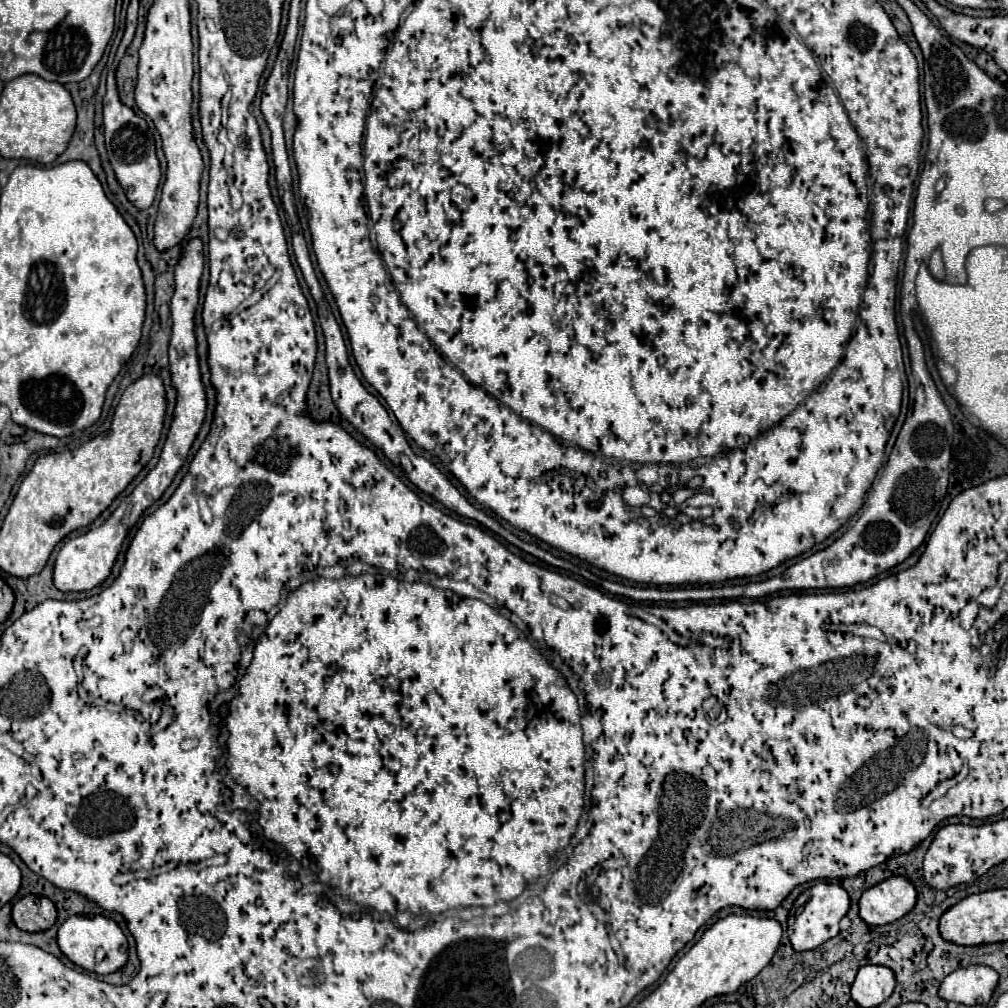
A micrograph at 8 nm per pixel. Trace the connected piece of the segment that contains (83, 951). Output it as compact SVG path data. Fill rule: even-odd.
M70 916L58 928L58 946L76 966L82 966L82 968L86 968L90 972L96 972L96 974L116 972L128 960L128 938L124 936L122 928L112 918L106 918L106 916L92 916L92 918L88 918L88 916ZM98 948L106 950L106 958L102 962L96 962L96 958L94 958Z

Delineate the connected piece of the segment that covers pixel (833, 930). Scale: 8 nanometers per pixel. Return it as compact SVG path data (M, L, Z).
M818 882L812 888L804 890L798 900L794 902L790 916L788 916L788 936L794 946L794 950L814 950L826 940L834 938L840 928L840 920L846 916L850 910L850 896L840 884L830 884L830 882Z

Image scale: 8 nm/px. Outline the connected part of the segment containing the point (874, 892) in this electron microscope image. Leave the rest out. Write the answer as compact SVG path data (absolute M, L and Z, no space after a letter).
M892 876L866 890L860 898L860 918L870 926L890 924L906 916L916 904L918 892L904 876Z

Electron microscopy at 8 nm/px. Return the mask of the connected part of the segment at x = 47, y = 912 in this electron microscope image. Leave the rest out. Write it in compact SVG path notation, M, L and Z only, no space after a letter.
M24 896L12 908L12 920L24 932L48 930L58 918L56 906L46 896Z

